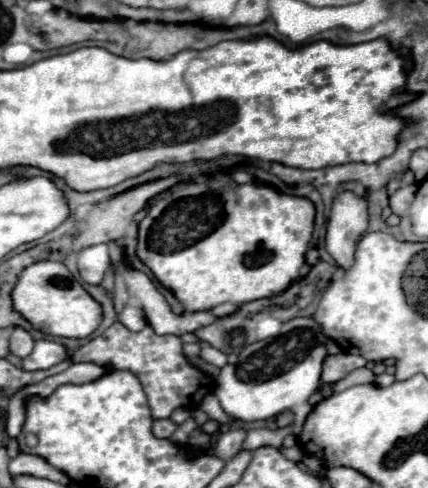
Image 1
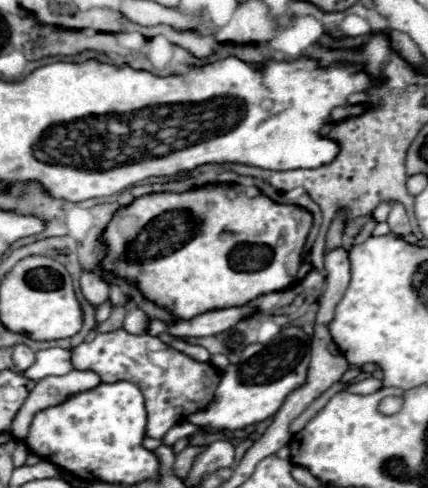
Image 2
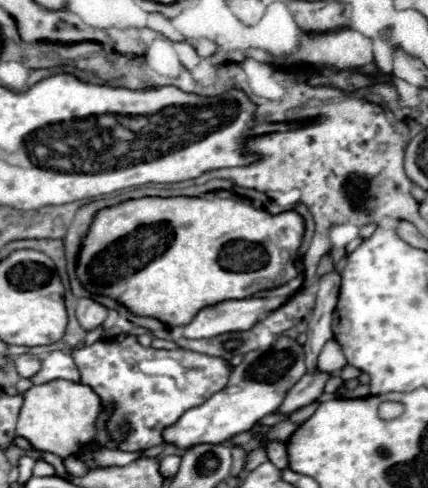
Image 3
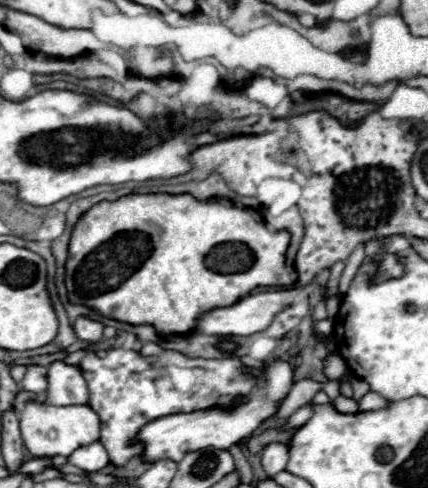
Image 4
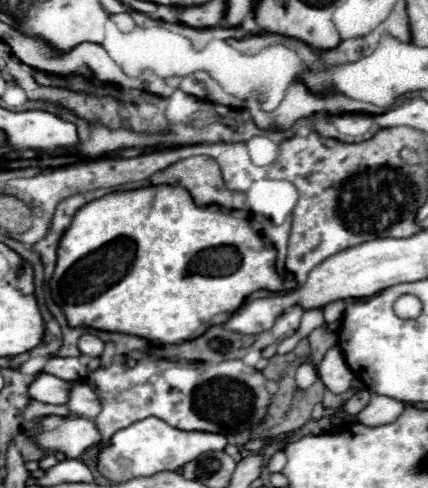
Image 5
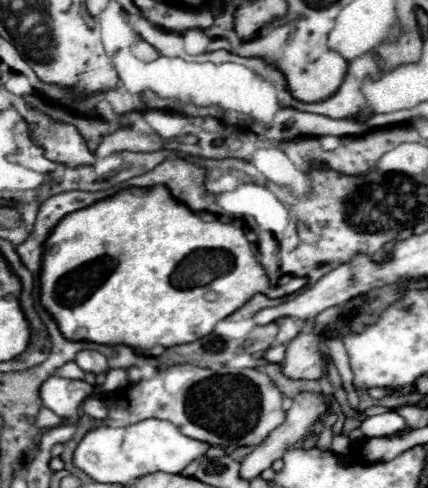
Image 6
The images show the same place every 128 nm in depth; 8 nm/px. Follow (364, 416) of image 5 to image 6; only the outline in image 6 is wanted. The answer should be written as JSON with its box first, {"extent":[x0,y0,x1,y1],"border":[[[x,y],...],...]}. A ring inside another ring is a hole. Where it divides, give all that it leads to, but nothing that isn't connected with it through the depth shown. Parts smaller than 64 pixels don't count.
{"extent":[360,410,406,436],"border":[[[396,410],[368,416],[360,424],[360,430],[364,432],[364,436],[390,436],[392,432],[398,432],[402,428],[406,428],[406,422]]]}

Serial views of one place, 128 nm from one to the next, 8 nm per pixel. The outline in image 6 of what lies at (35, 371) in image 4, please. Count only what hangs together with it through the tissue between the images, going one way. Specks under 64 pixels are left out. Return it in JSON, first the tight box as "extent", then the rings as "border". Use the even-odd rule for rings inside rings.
{"extent":[40,374,94,416],"border":[[[54,374],[40,386],[40,398],[42,404],[46,404],[46,408],[58,416],[72,416],[80,402],[92,394],[92,390],[94,386],[90,386],[86,380],[68,380]]]}

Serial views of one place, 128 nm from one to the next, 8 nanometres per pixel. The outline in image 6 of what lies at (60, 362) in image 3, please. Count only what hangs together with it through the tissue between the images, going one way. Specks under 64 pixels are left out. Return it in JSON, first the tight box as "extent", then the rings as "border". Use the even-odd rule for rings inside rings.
{"extent":[84,396,108,420],"border":[[[88,396],[84,402],[84,414],[94,418],[94,420],[106,420],[108,418],[108,412],[106,412],[106,406],[104,406],[104,400],[102,398],[92,398]]]}

